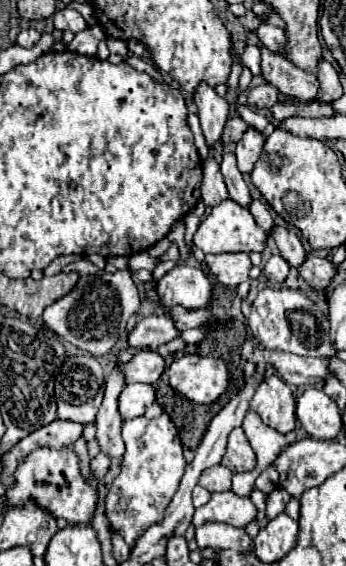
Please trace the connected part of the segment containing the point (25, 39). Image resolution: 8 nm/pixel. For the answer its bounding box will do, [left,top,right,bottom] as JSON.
[17,27,41,47]

